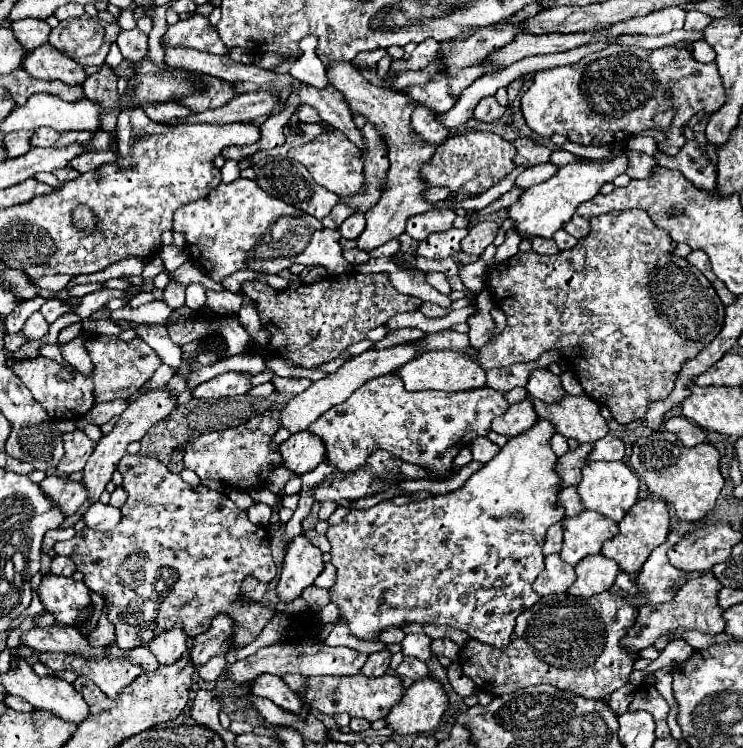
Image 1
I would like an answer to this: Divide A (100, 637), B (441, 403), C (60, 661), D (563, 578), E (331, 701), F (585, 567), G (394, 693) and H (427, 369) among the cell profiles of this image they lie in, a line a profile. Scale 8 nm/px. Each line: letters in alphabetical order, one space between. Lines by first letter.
A
B
C
D
E G
F
H

